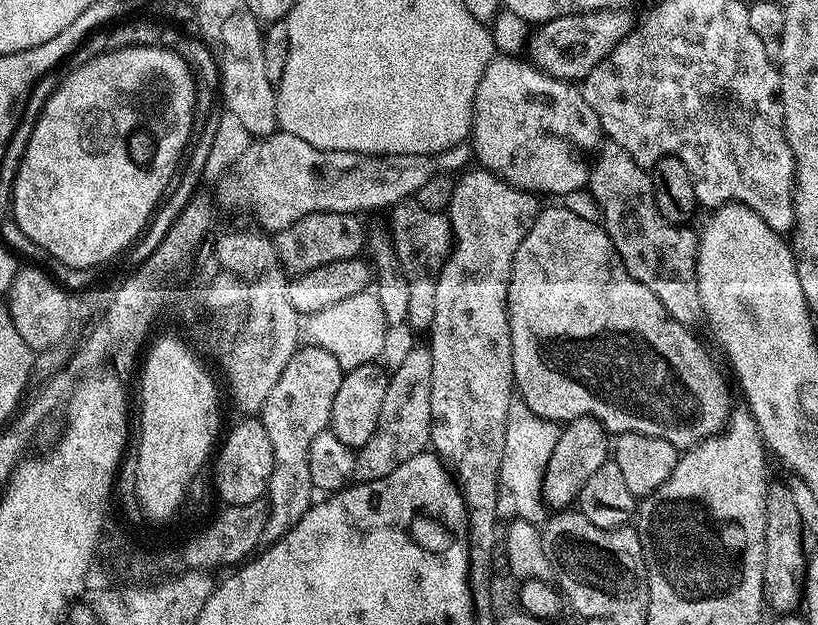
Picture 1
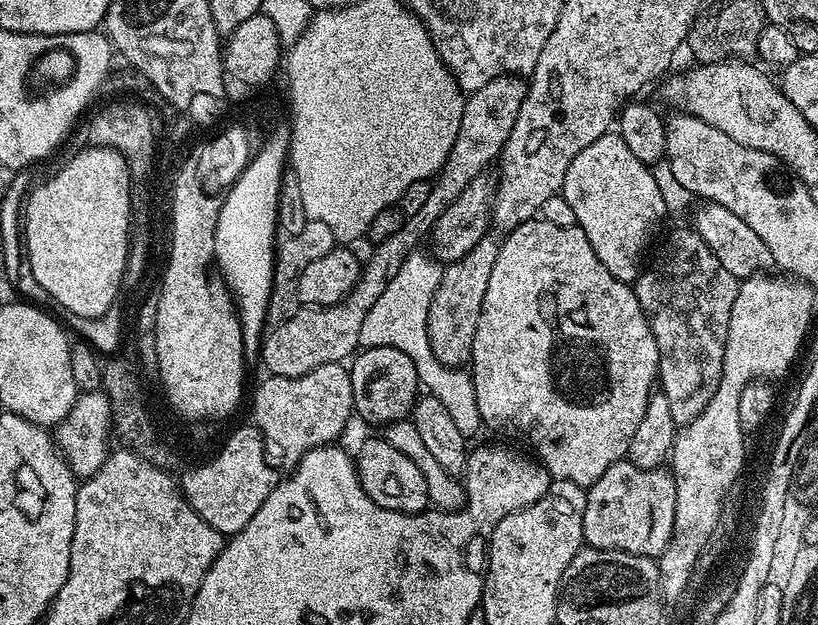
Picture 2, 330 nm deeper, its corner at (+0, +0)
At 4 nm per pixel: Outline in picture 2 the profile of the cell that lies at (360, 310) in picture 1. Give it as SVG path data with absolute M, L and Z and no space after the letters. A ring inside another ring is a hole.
M412 251L405 258L398 274L391 278L386 290L379 295L378 302L370 307L362 322L360 348L390 346L394 350L402 350L402 354L406 354L410 362L414 362L417 381L423 387L425 384L430 395L446 406L462 435L472 438L482 428L482 421L478 414L471 371L446 367L438 362L438 358L434 358L434 350L430 350L430 334L426 334L426 314L430 314L430 302L434 298L434 290L438 290L444 268L435 256L422 251Z

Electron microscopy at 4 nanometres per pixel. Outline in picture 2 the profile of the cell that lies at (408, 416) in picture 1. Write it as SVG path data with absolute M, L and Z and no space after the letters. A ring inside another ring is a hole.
M489 234L474 246L474 250L462 254L453 264L444 268L442 278L438 282L438 290L434 290L434 298L430 302L430 314L426 314L426 334L430 334L430 350L434 350L434 358L448 368L463 369L471 361L474 346L474 330L478 330L478 314L482 314L482 298L486 298L486 286L490 286L490 270L498 258L500 240Z

